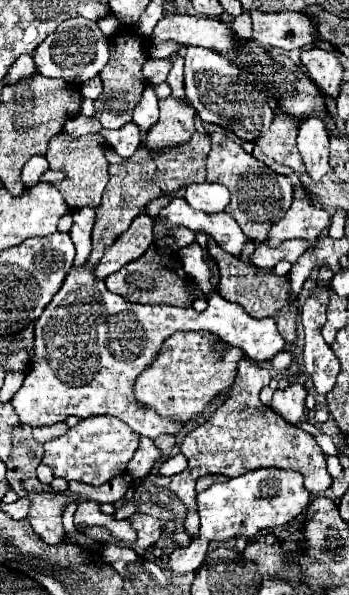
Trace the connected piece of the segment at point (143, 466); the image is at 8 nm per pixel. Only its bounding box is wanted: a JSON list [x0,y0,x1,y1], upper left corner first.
[128,436,160,480]

